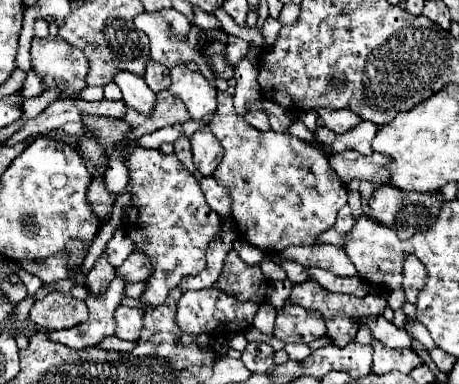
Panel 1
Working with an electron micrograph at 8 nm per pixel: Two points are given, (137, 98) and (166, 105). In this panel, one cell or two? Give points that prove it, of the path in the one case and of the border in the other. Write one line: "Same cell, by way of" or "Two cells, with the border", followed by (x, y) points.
Two cells, with the border (126, 107), (133, 108), (135, 111), (142, 113), (142, 116), (149, 116), (153, 112), (153, 109), (155, 108), (156, 94)

